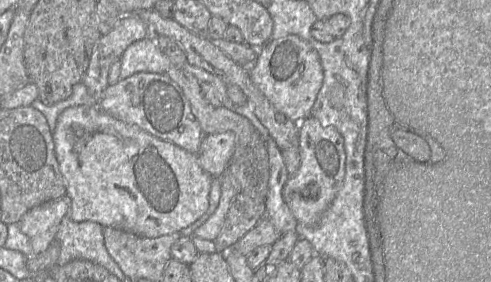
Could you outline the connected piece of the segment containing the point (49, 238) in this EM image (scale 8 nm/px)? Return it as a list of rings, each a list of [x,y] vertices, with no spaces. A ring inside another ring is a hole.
[[[64,196],[33,207],[22,216],[20,229],[30,239],[34,254],[42,253],[55,240],[59,224],[69,209],[70,199]]]

